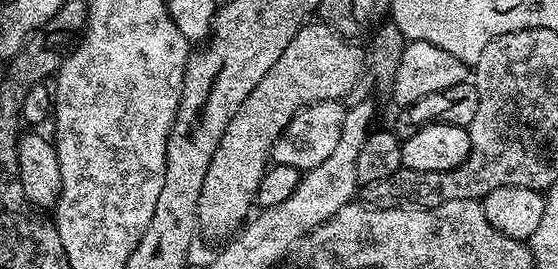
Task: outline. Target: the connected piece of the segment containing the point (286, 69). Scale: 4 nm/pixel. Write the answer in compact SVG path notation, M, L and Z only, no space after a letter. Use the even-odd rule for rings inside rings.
M305 23L290 39L278 63L262 75L262 83L246 95L246 103L234 111L234 119L222 131L218 151L210 159L202 191L198 195L198 229L208 237L233 236L249 220L254 209L258 183L268 170L274 143L284 128L307 105L340 101L360 81L366 69L366 57L355 40L342 37L323 23Z

